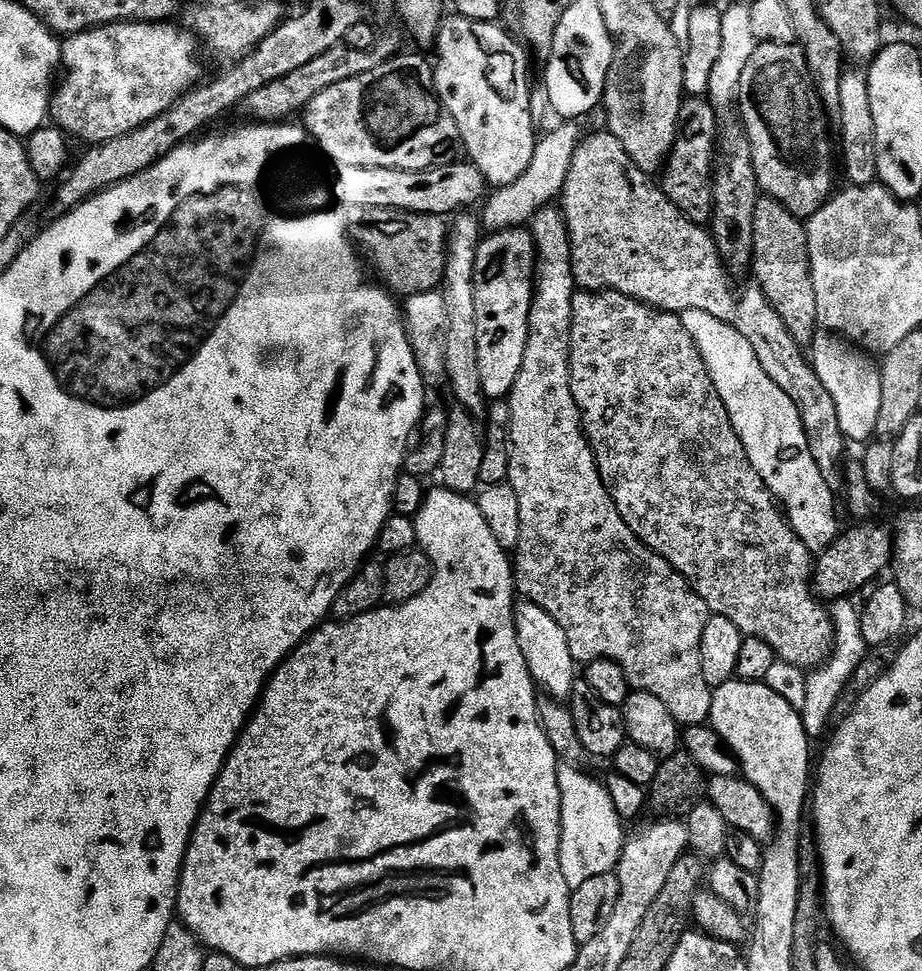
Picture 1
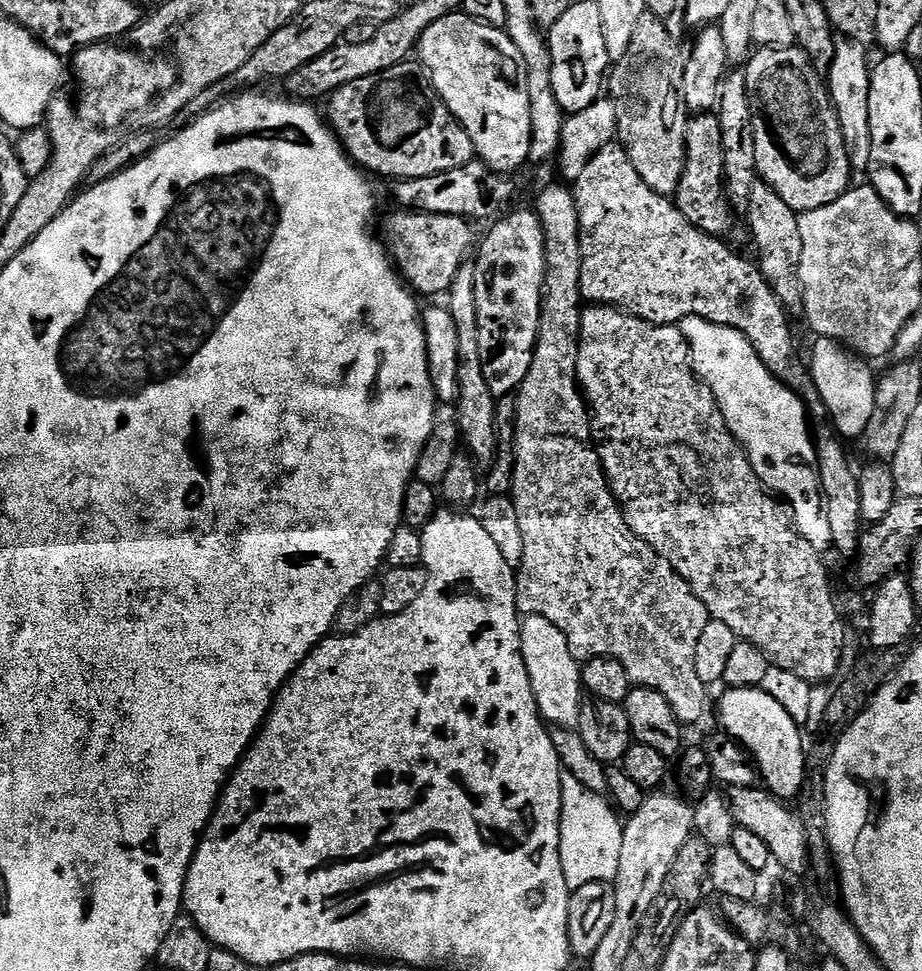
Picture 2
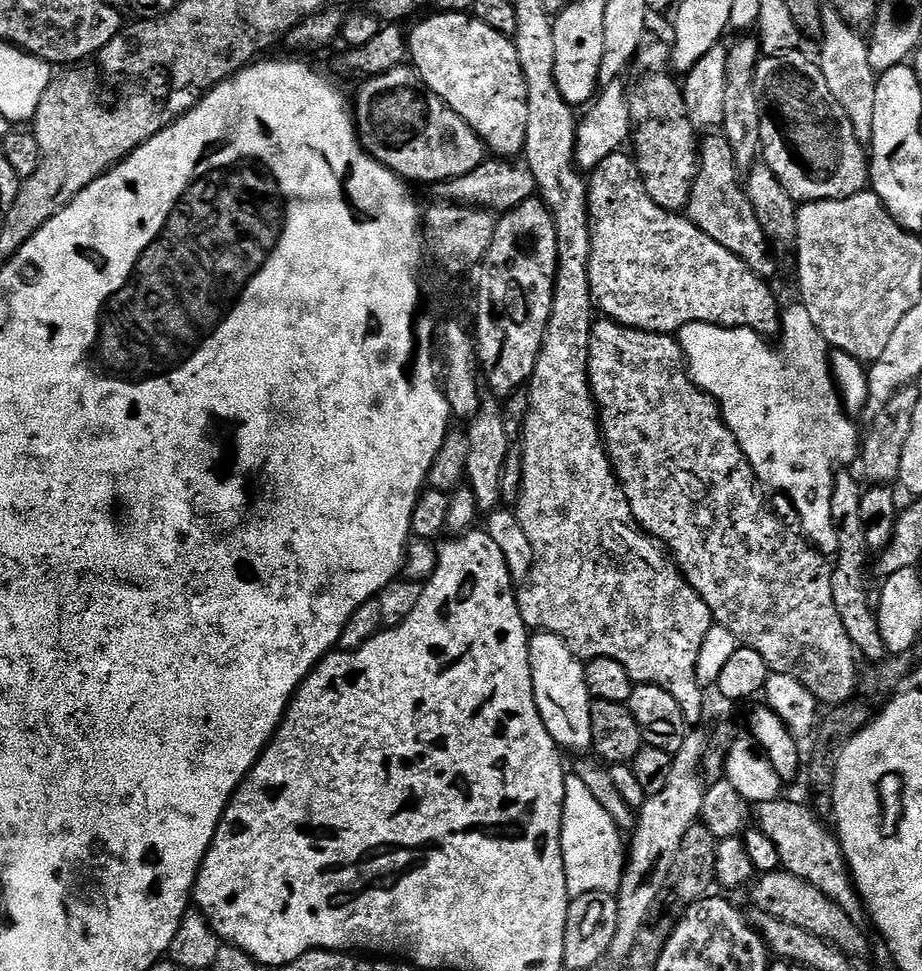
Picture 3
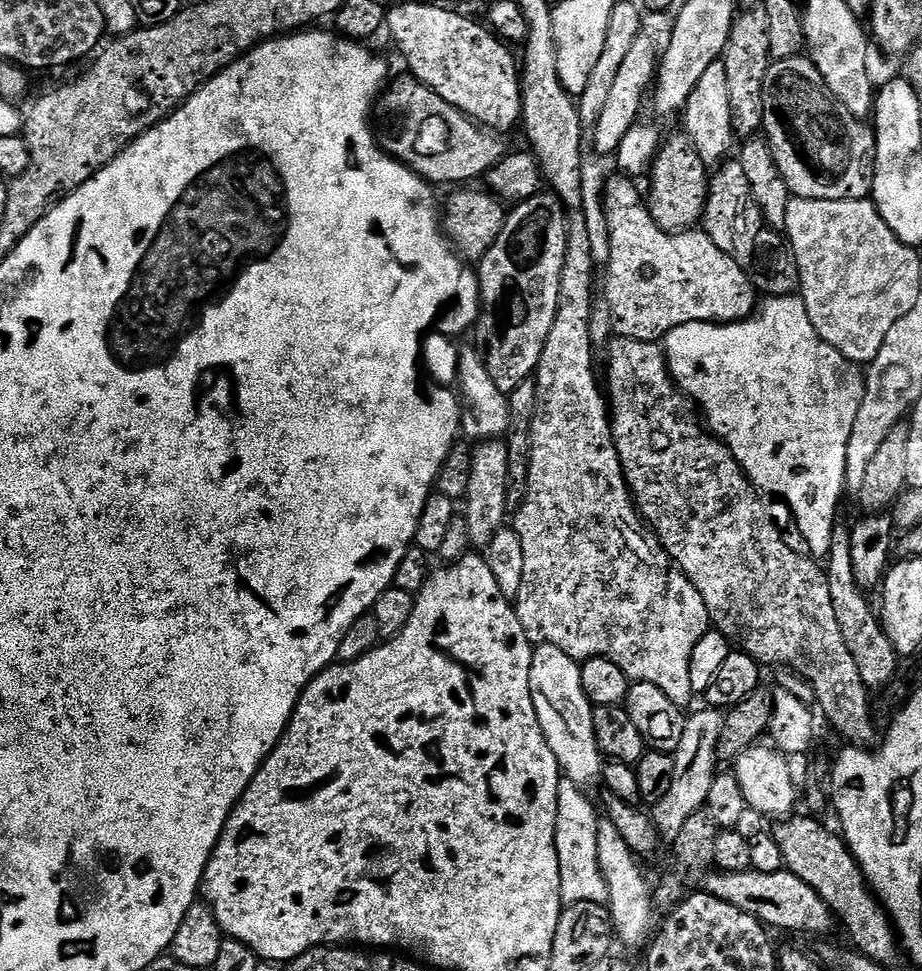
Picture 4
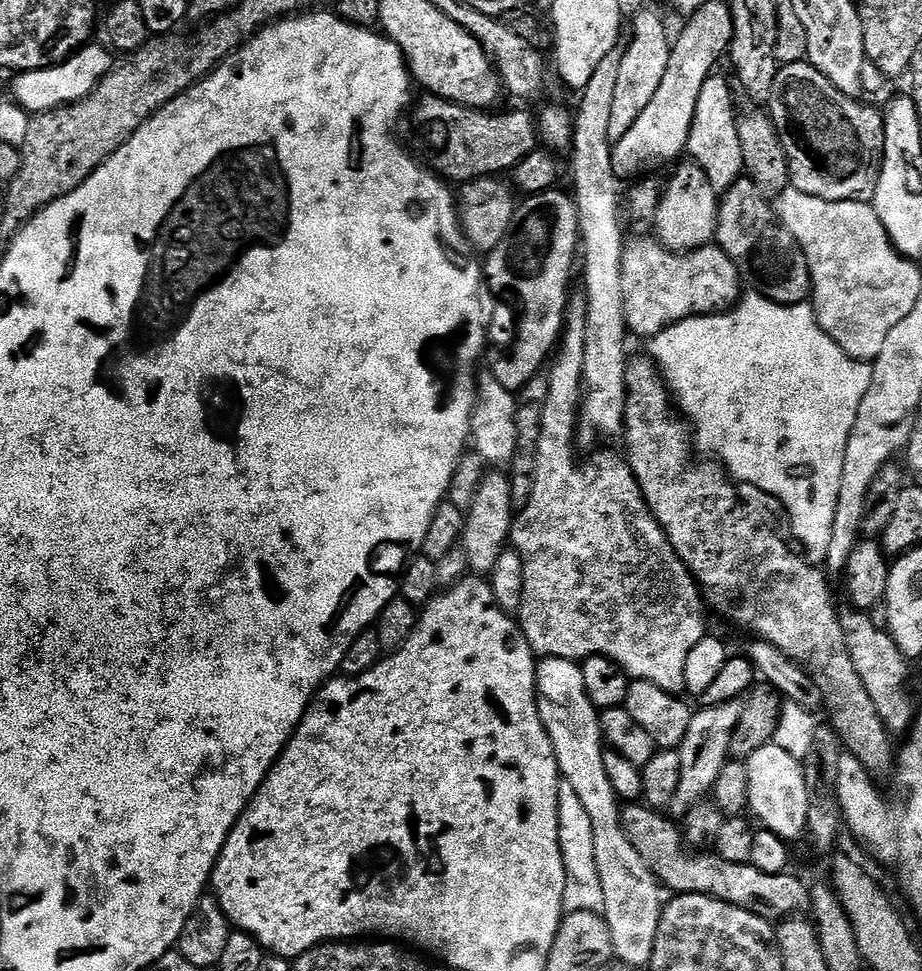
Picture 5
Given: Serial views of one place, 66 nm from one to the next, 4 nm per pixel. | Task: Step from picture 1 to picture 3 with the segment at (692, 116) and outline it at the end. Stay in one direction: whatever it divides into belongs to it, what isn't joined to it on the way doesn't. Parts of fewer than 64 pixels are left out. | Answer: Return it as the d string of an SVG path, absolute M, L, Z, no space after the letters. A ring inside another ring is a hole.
M708 134L698 144L698 167L692 193L688 199L686 215L702 234L714 238L718 246L726 246L730 254L737 256L750 270L765 278L772 278L776 264L768 253L770 241L750 206L747 187L742 183L742 169L734 162L734 150L723 134Z

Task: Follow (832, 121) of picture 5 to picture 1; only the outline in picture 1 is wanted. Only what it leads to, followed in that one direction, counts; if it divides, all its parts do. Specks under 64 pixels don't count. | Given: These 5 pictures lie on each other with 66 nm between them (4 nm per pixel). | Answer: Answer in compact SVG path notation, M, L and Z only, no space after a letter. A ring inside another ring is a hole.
M757 43L750 62L746 62L746 70L742 70L739 108L739 119L750 138L752 165L754 174L758 174L761 193L786 206L798 219L807 221L834 195L834 136L828 133L830 117L818 98L818 90L814 90L799 44Z

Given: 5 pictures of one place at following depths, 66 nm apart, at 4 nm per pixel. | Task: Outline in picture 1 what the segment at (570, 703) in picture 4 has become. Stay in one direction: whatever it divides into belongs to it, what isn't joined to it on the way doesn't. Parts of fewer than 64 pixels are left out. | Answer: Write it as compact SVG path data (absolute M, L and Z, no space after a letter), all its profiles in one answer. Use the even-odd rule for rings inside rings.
M520 602L514 608L516 614L516 637L526 658L526 666L532 675L532 682L545 697L564 702L571 697L572 688L578 683L578 665L570 654L570 642L566 642L566 630L542 610L542 606Z

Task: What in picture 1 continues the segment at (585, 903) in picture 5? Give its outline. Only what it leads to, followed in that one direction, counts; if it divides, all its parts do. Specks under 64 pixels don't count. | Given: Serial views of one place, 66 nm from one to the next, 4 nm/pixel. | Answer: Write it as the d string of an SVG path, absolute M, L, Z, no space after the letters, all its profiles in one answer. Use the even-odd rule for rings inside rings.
M564 766L558 771L560 791L560 865L569 889L582 886L589 878L613 871L620 863L626 839L625 821L620 819L610 799L607 783L595 780L580 766Z

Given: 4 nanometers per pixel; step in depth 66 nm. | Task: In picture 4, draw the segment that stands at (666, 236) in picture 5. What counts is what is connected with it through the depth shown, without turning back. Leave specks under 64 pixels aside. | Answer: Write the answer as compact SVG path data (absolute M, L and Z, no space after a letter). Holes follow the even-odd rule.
M687 134L672 136L663 141L652 162L650 177L652 189L646 192L648 212L667 232L687 232L695 229L704 219L708 197L709 165L702 162L698 150Z

